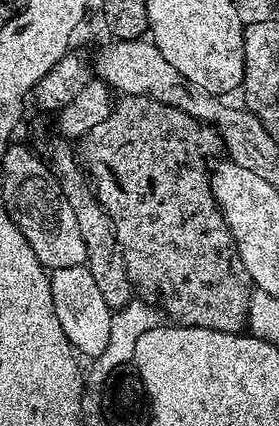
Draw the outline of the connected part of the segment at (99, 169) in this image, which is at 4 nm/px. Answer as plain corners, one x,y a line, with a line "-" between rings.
146,94
118,97
107,120
95,124
75,146
76,157
94,194
107,216
111,216
136,297
156,307
162,315
170,314
174,323
239,334
249,321
250,298
255,287
233,243
225,215
209,188
211,174
208,169
205,171
205,161
216,159
222,150
221,135
212,126
196,122
178,106
168,106

